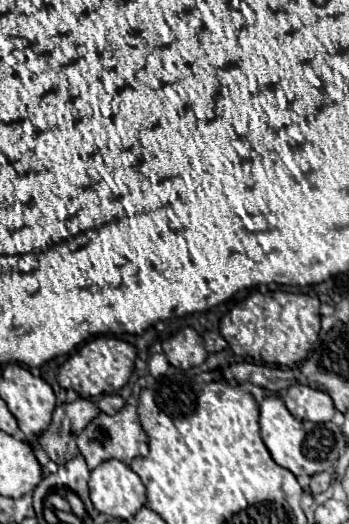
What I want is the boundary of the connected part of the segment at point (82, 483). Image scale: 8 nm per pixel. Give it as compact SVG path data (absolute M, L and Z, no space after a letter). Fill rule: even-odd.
M78 455L76 459L70 459L66 465L59 466L58 471L55 474L51 474L44 478L41 484L35 488L34 493L36 493L36 489L40 489L40 493L46 495L47 489L49 488L67 487L72 489L72 491L74 491L74 493L84 501L86 507L92 507L92 503L90 503L90 499L88 499L88 479L90 479L90 469L86 467L84 457Z

